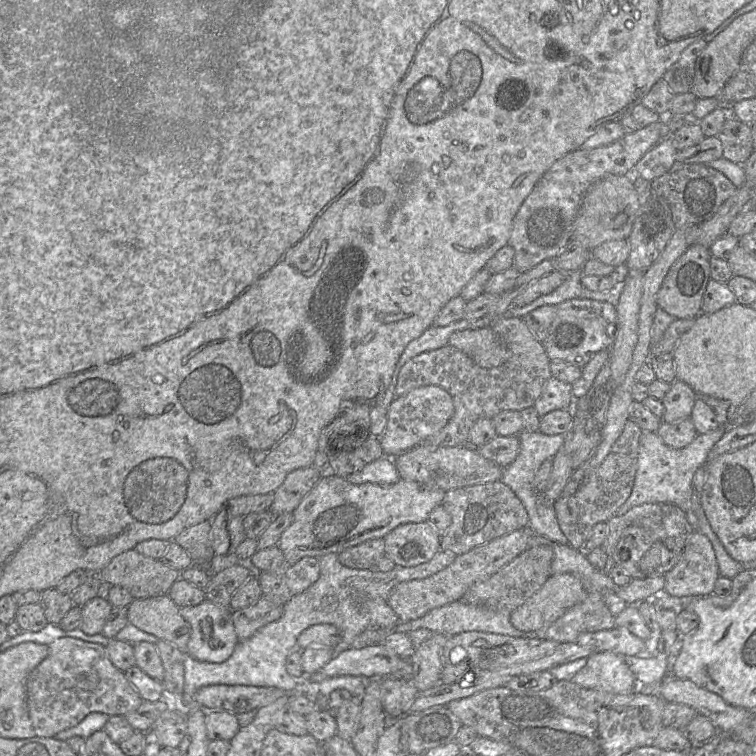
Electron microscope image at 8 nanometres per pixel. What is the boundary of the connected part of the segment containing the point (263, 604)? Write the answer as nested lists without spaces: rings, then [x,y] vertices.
[[[261,597],[254,604],[232,611],[232,622],[239,642],[253,636],[265,625],[278,620],[283,613],[283,604],[275,604]]]

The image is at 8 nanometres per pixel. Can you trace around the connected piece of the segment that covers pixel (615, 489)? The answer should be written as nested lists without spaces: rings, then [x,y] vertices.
[[[629,418],[609,454],[589,480],[573,495],[561,495],[554,502],[553,507],[558,524],[573,548],[583,550],[593,527],[599,522],[608,522],[616,516],[617,510],[630,496],[638,467],[642,432],[640,426]]]

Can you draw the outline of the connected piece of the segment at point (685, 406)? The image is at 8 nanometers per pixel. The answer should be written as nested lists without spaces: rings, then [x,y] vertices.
[[[676,380],[662,399],[664,423],[676,423],[691,416],[698,394],[685,382]]]

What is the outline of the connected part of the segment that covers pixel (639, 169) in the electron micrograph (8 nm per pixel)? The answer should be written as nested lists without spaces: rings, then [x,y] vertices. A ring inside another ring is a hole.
[[[663,138],[636,164],[633,175],[652,181],[668,172],[676,162],[677,149],[671,138]]]

